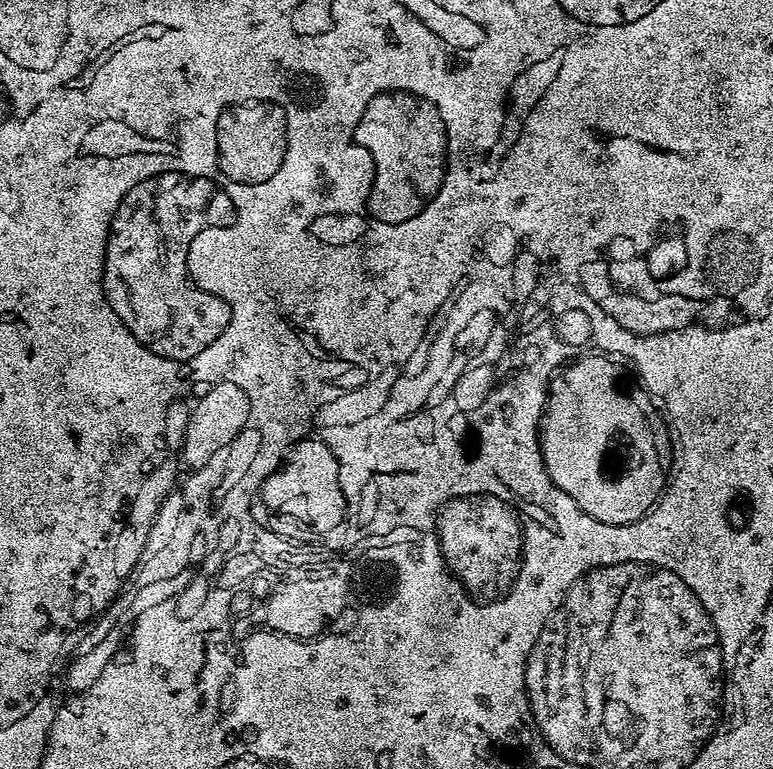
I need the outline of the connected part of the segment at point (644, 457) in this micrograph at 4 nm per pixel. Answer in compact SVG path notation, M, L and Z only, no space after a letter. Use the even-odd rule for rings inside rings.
M581 354L571 362L563 365L553 375L552 382L548 385L548 399L544 405L544 415L540 422L540 453L554 486L558 486L558 490L570 494L573 502L586 514L590 514L590 518L594 518L603 524L633 524L641 520L655 506L670 479L669 473L667 471L664 473L664 455L668 452L668 440L670 444L670 428L662 415L661 409L654 403L653 397L649 396L647 391L631 375L628 377L624 373L623 366L625 367L625 365L619 359L613 358L608 354L588 355ZM611 452L612 472L608 472L608 455Z

